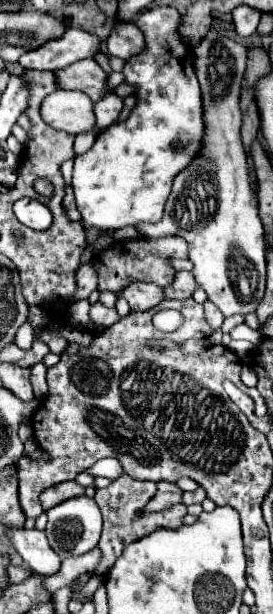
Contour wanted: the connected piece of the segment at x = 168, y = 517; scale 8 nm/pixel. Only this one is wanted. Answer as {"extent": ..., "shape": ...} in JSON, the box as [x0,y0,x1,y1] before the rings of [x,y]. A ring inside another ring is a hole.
{"extent":[94,475,186,577],"shape":[[[122,475],[120,479],[116,479],[112,485],[108,485],[106,489],[96,489],[94,501],[98,503],[102,517],[104,517],[104,531],[98,543],[98,549],[102,553],[102,559],[98,563],[98,567],[94,569],[94,575],[98,577],[106,577],[108,571],[112,569],[114,561],[120,557],[122,549],[136,541],[138,537],[144,537],[144,533],[152,533],[158,527],[166,527],[166,529],[176,529],[182,525],[182,519],[186,515],[186,505],[178,503],[166,511],[158,511],[158,513],[146,513],[146,505],[152,499],[152,495],[156,493],[156,483],[152,481],[138,481],[132,479],[128,475]]]}

